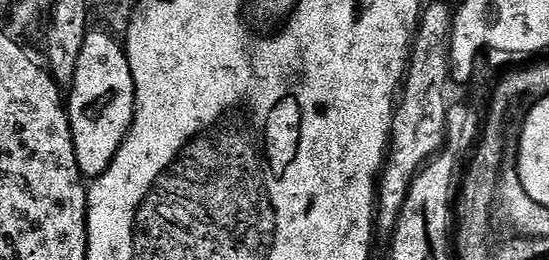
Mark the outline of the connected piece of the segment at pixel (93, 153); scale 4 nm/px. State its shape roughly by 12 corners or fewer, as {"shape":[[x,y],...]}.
{"shape":[[87,32],[68,112],[78,169],[108,171],[134,122],[121,40]]}

